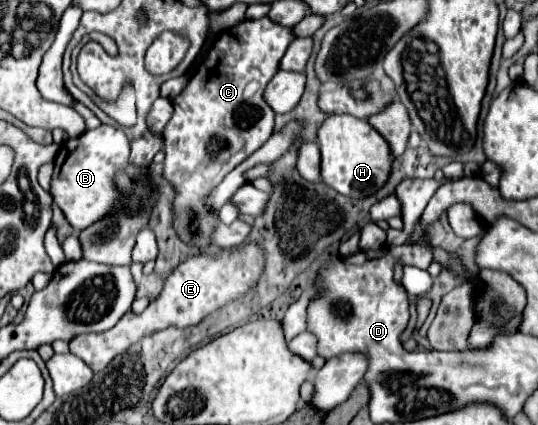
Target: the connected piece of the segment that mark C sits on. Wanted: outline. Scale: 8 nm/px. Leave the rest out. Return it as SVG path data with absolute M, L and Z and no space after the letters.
M268 17L262 19L244 19L236 27L222 31L216 39L204 61L198 65L196 73L190 77L188 87L172 101L174 115L164 129L164 179L174 187L176 197L172 203L174 211L174 231L196 249L210 247L212 233L218 225L218 213L208 211L208 195L222 183L226 173L230 173L236 165L248 159L256 149L260 149L266 139L274 131L276 113L268 107L264 99L264 87L272 81L272 77L280 71L280 59L284 51L290 47L296 35L292 35L292 27L284 27L274 23Z

